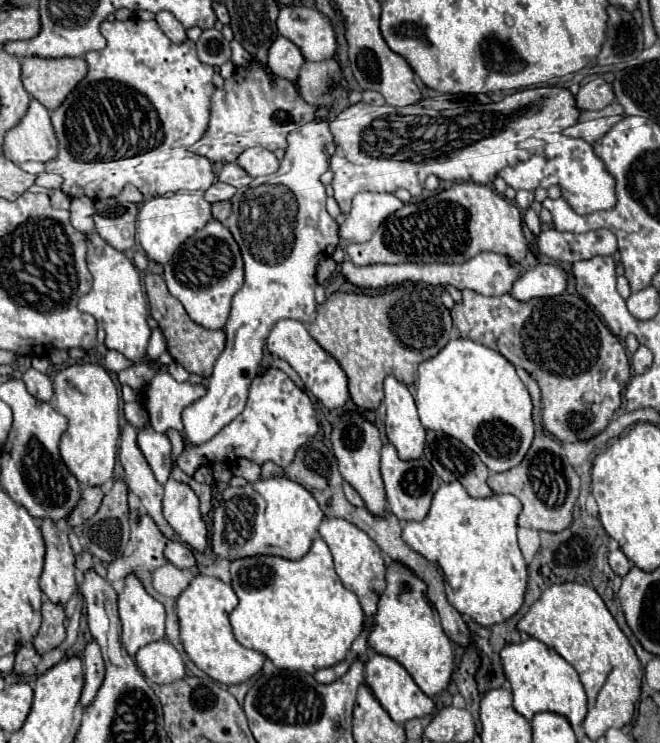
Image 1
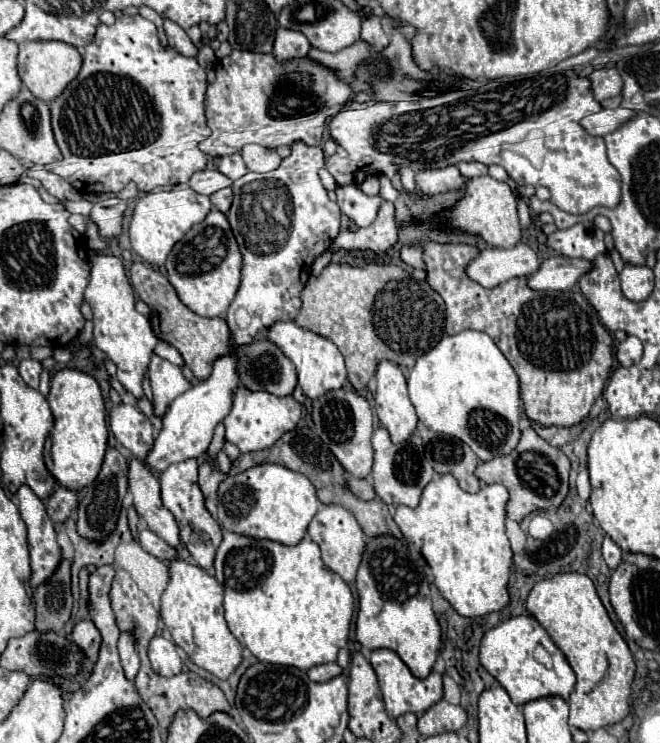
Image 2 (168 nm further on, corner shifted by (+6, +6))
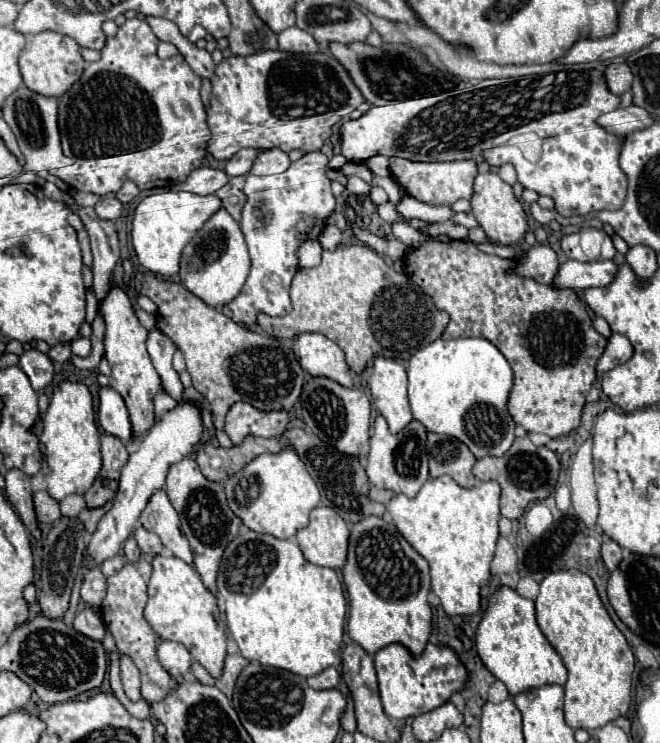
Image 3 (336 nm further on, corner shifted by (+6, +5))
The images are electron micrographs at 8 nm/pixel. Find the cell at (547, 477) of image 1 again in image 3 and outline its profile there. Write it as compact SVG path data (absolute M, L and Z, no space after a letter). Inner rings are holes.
M528 437L514 439L512 447L502 457L482 457L472 467L472 473L480 481L492 479L500 485L500 489L502 489L502 493L500 493L500 515L508 517L512 521L522 517L528 503L546 499L548 495L554 493L554 487L558 483L558 471L560 471L558 457L546 447L532 445L532 441Z

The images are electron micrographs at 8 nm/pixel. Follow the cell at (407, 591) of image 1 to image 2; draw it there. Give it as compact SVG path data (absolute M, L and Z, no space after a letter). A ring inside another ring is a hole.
M394 536L368 540L356 574L360 610L356 616L356 638L364 648L394 650L416 678L426 678L436 664L442 636L432 610L430 584L420 560Z

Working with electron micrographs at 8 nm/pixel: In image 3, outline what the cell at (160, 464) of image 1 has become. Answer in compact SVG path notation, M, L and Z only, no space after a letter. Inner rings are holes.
M100 387L98 397L100 397L98 405L100 427L110 435L120 437L122 441L130 441L130 417L126 415L122 395L118 395L118 391L114 391L112 387Z

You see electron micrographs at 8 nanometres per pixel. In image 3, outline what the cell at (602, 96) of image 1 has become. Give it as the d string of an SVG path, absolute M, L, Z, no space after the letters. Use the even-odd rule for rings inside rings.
M612 63L606 67L606 81L612 93L622 95L632 87L632 71L626 63Z

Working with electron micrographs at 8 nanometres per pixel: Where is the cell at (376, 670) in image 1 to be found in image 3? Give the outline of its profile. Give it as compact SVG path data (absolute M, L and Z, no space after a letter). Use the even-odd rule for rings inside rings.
M394 643L374 655L378 685L384 713L390 719L402 721L444 705L452 693L462 691L468 681L468 671L450 647L428 643L422 655L412 655L404 645Z

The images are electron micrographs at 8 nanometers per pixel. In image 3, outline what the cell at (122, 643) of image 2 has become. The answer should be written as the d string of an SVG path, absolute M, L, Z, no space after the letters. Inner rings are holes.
M122 655L120 657L120 669L122 669L122 683L124 683L126 697L130 701L142 699L142 695L140 695L140 675L138 675L138 667L134 667L134 663L130 663L130 659L126 659Z

